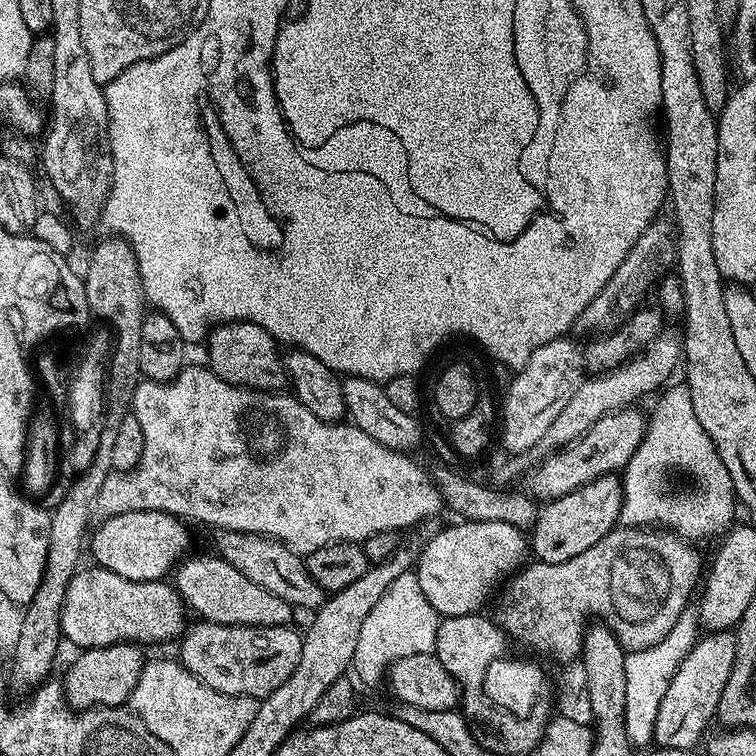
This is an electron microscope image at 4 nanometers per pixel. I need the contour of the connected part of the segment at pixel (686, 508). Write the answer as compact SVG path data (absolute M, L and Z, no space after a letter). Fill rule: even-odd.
M687 383L675 384L663 389L659 397L661 400L657 402L652 416L650 412L643 442L622 469L624 501L620 524L661 524L677 536L689 542L697 542L703 536L719 537L733 527L737 519L738 501L732 491L730 474L726 474L726 466L722 466L722 458L718 458L718 450L714 450L714 442L710 442L710 434L706 434L702 422L698 422L694 414ZM668 472L685 472L696 485L689 492L664 492Z

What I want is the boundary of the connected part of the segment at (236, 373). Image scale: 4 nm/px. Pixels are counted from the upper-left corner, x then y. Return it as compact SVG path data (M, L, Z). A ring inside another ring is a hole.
M232 320L228 324L218 324L208 333L207 344L207 367L212 369L215 376L234 386L250 388L253 392L279 393L283 389L280 387L289 383L281 345L269 332L262 330L262 326L254 322Z

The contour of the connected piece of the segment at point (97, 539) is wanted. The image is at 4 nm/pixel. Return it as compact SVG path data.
M138 510L117 516L101 519L101 524L95 525L90 536L90 552L99 567L110 570L114 574L122 574L122 578L130 578L134 582L150 582L151 580L164 580L175 569L181 560L189 555L188 547L192 544L192 536L188 533L189 525L178 516L158 510Z

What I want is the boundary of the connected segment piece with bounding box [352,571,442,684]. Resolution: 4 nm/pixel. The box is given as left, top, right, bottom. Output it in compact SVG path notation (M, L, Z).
M415 571L398 574L398 578L390 582L386 594L378 598L378 606L374 606L374 610L366 614L366 622L362 622L358 650L354 650L352 659L355 679L360 684L376 684L379 680L381 683L394 661L415 652L432 652L436 646L441 619L434 606L426 600Z

